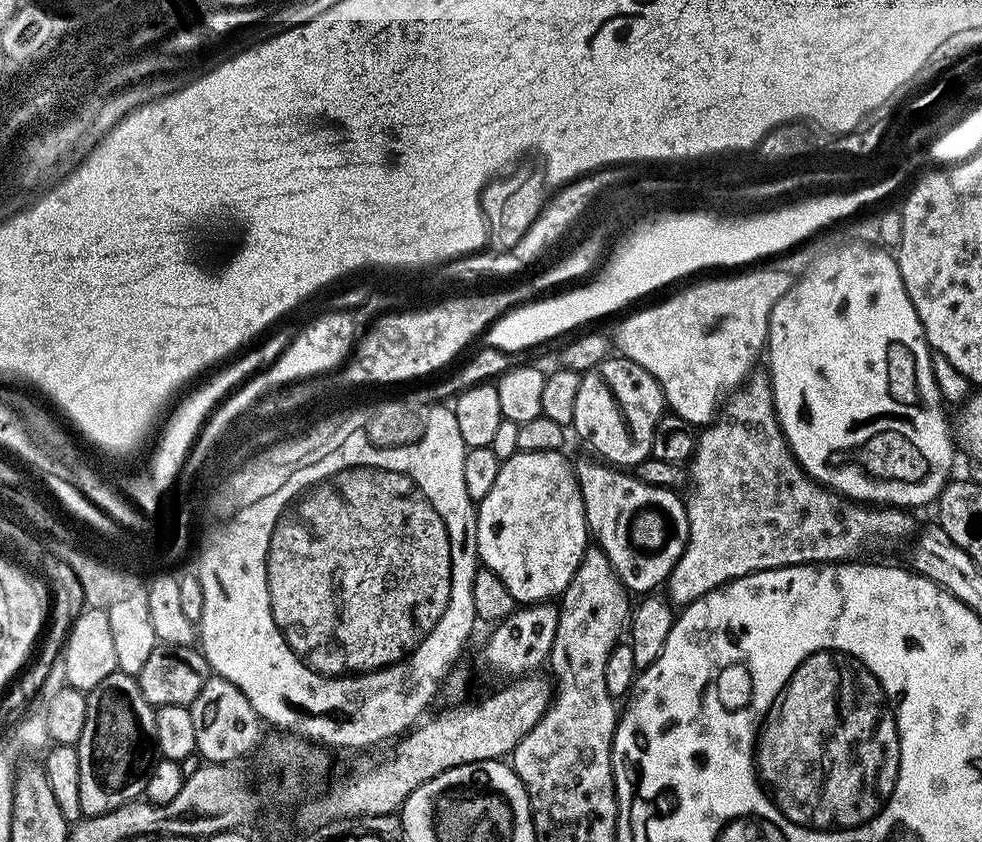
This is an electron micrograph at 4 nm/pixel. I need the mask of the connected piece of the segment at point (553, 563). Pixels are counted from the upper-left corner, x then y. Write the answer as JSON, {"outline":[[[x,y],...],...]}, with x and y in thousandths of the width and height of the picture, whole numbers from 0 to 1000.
{"outline":[[[522,536],[520,540],[510,550],[507,568],[503,568],[503,577],[499,577],[499,587],[487,595],[485,659],[488,669],[507,682],[515,701],[535,720],[558,715],[574,704],[595,656],[601,650],[601,633],[587,563],[573,536],[548,539]]]}

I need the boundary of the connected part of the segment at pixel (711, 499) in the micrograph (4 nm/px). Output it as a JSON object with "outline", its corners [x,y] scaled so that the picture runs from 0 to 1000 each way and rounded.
{"outline":[[[778,444],[763,447],[753,463],[740,471],[735,493],[712,514],[699,559],[703,571],[699,588],[701,648],[678,690],[679,711],[688,720],[703,719],[744,689],[776,677],[810,670],[872,667],[903,647],[919,645],[924,637],[932,638],[935,632],[928,607],[865,596],[819,562],[790,499],[786,454]]]}

